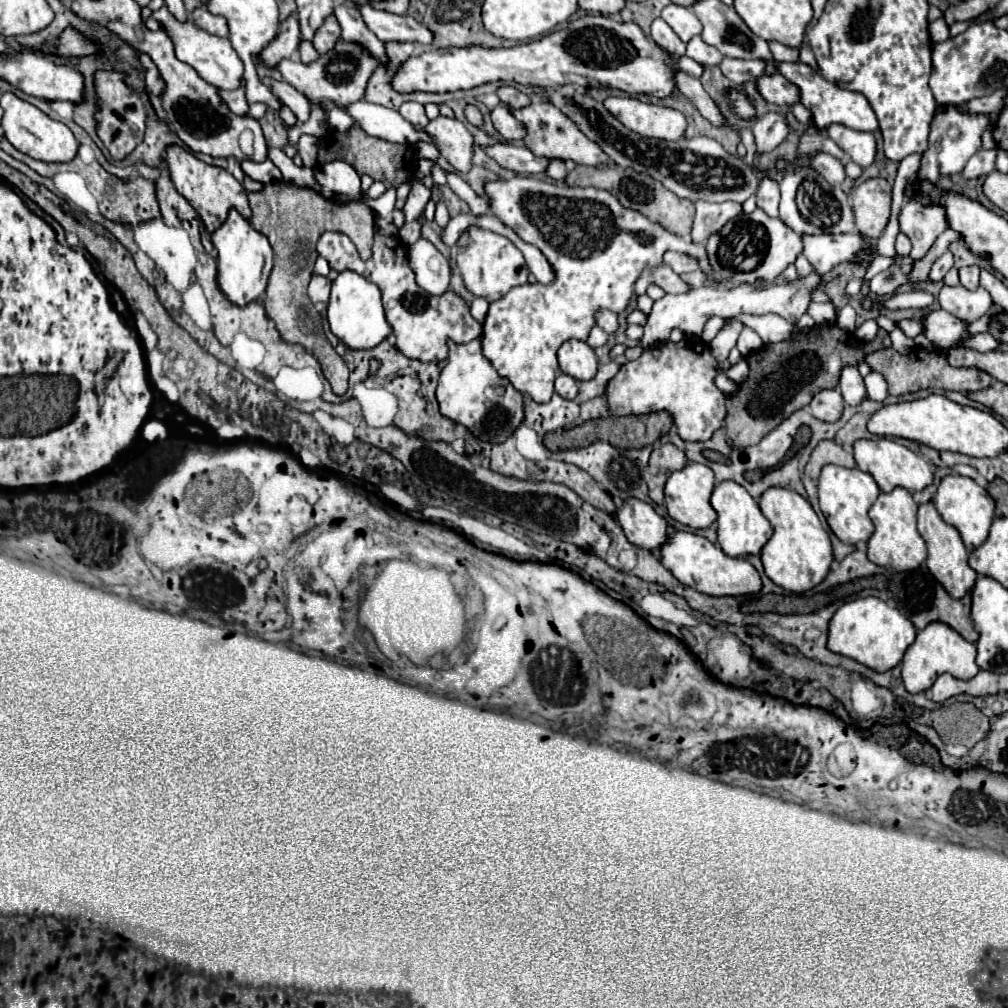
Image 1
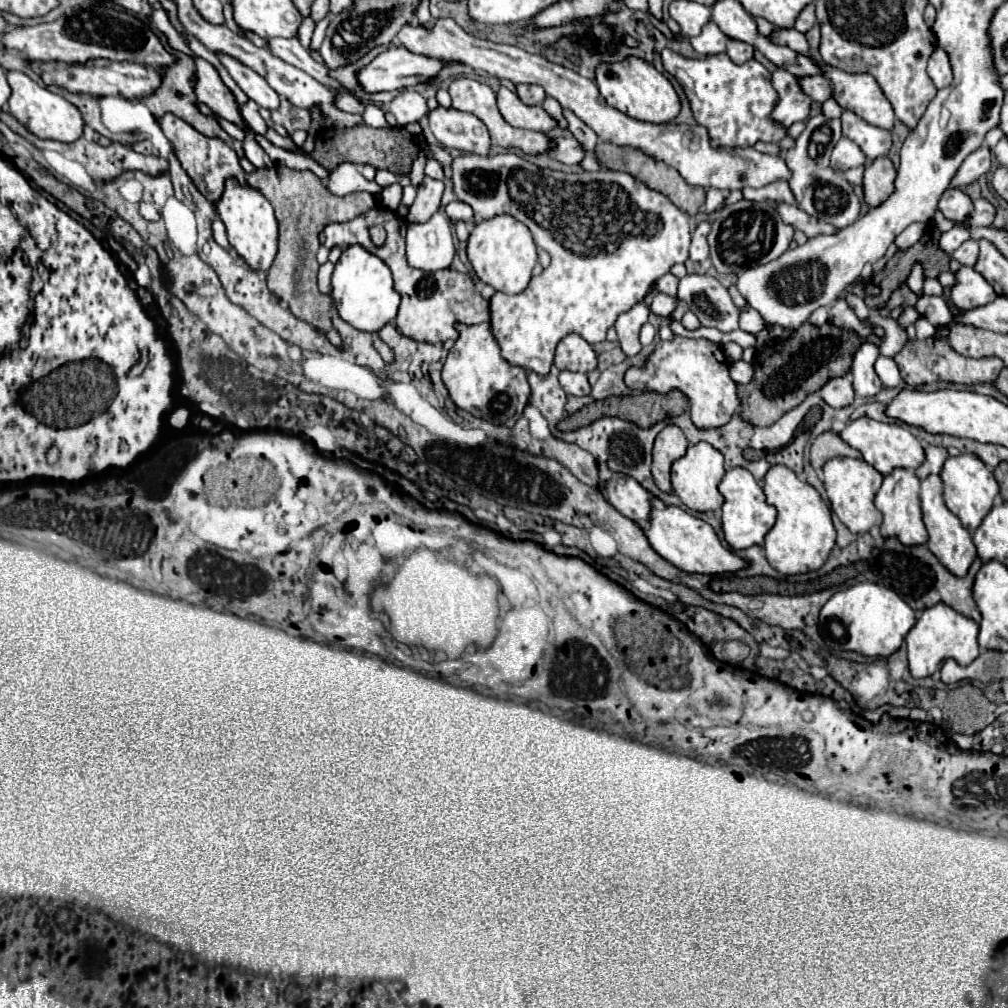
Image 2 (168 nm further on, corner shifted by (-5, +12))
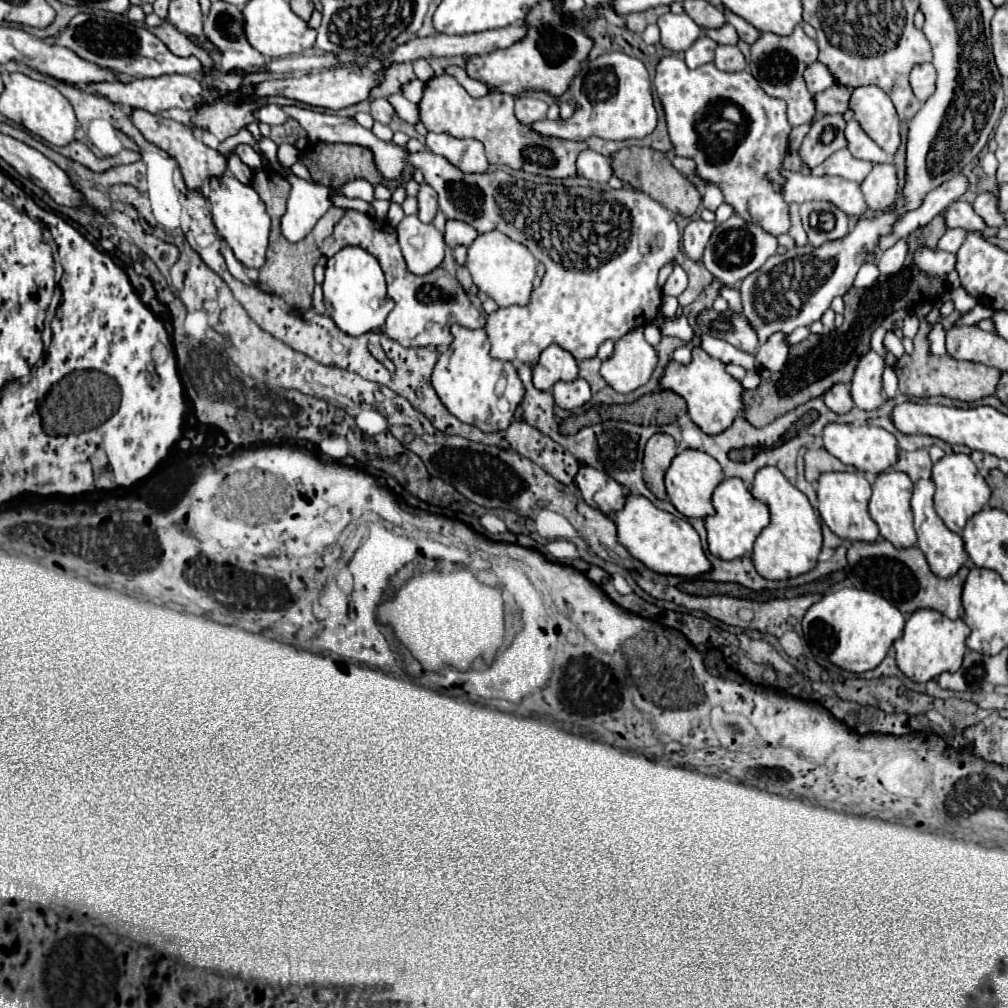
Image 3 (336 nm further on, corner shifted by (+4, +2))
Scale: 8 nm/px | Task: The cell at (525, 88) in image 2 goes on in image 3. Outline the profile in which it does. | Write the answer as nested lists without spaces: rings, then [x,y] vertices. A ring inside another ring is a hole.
[[[530,96],[516,98],[516,118],[522,124],[534,124],[538,120],[544,120],[546,112],[548,112],[548,104],[538,98],[530,98]]]

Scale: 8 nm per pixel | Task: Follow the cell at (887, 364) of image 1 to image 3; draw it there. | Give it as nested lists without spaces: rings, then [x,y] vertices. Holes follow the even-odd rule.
[[[920,322],[920,330],[914,338],[914,352],[910,356],[904,354],[894,366],[894,372],[900,380],[900,392],[904,396],[914,396],[914,398],[946,396],[946,398],[956,398],[962,402],[976,402],[980,398],[992,396],[996,392],[996,384],[1002,372],[986,364],[960,362],[950,356],[934,356],[926,352],[926,336],[930,334],[930,330],[932,330],[932,324]]]

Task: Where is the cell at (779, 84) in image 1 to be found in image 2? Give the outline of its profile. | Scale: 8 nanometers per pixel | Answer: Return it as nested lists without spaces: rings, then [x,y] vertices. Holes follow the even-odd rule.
[[[821,74],[809,78],[799,76],[797,82],[801,82],[801,90],[805,90],[805,94],[809,94],[809,98],[815,102],[825,102],[827,98],[831,98],[831,86]]]

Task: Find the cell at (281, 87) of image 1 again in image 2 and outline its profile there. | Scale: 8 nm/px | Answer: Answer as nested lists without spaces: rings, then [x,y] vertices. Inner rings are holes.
[[[335,94],[335,100],[333,102],[337,102],[337,108],[339,110],[345,110],[345,112],[363,112],[365,110],[365,104],[361,104],[359,100],[355,100],[353,96],[349,96],[349,94]]]

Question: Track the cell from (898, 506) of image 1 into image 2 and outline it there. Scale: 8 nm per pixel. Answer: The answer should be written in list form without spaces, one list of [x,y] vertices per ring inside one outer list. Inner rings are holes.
[[[897,468],[889,476],[885,476],[883,486],[875,496],[875,506],[883,514],[881,536],[883,538],[897,538],[903,546],[921,546],[927,542],[927,530],[921,520],[921,504],[919,504],[919,478],[913,470]]]

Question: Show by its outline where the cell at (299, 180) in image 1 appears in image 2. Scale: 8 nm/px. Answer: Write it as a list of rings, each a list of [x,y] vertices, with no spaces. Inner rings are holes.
[[[339,164],[335,170],[329,172],[325,184],[327,184],[327,190],[337,196],[347,196],[357,190],[367,190],[371,194],[381,190],[381,186],[377,186],[375,182],[365,180],[355,164]]]

